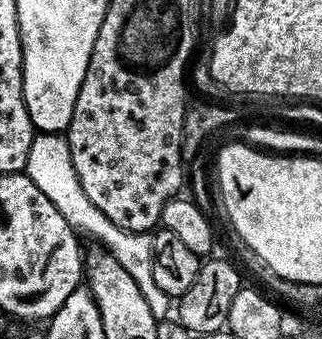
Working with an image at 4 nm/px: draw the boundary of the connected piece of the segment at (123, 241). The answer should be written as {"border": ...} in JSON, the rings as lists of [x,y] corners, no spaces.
{"border":[[[37,133],[30,144],[26,173],[28,178],[34,180],[34,184],[38,184],[41,192],[52,201],[54,208],[58,208],[60,215],[70,223],[77,235],[85,236],[84,234],[89,234],[94,240],[97,239],[94,238],[97,234],[104,234],[108,230],[111,231],[112,234],[104,234],[101,238],[98,238],[99,243],[105,249],[109,249],[115,259],[122,264],[122,268],[125,268],[126,272],[133,276],[135,283],[143,290],[143,294],[146,296],[147,303],[150,304],[150,310],[154,313],[156,320],[163,321],[171,311],[172,300],[168,297],[168,294],[162,292],[154,284],[152,264],[153,235],[151,233],[130,233],[113,227],[112,221],[88,199],[76,175],[76,169],[72,163],[72,154],[68,151],[67,137],[60,134]]]}

